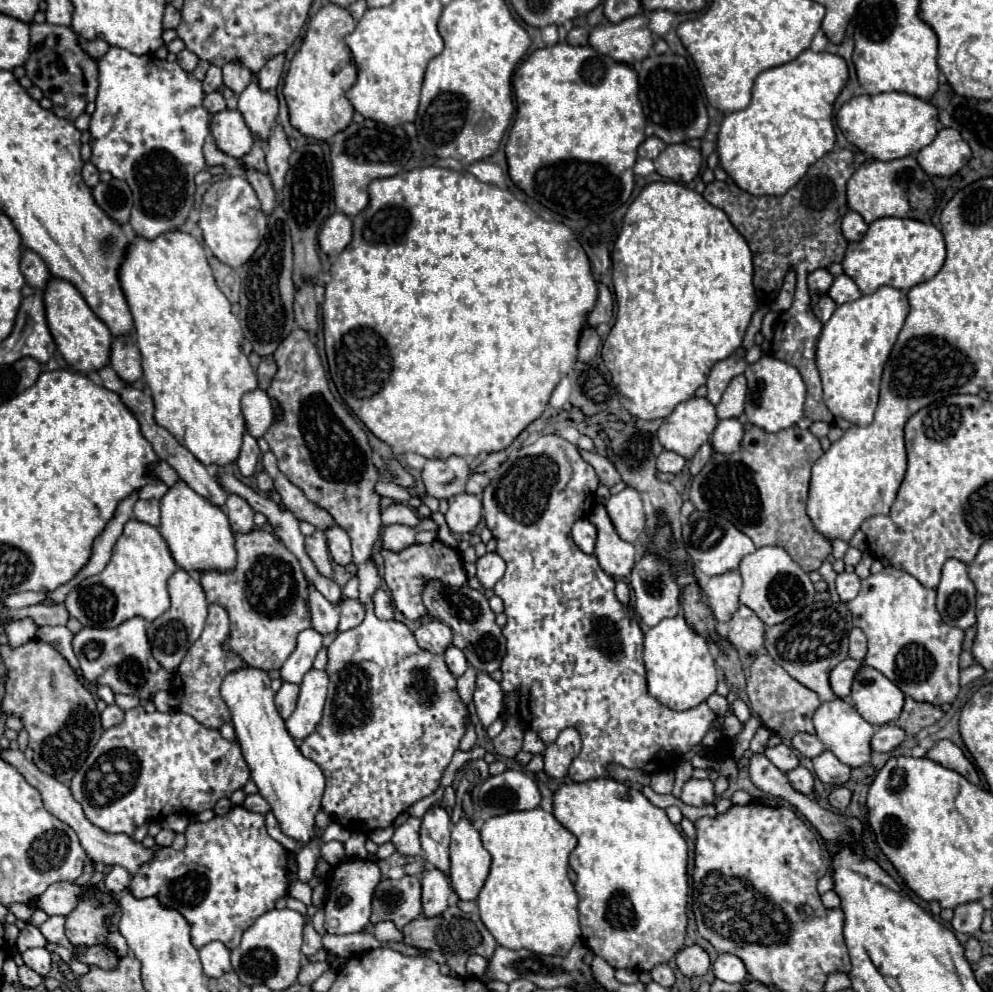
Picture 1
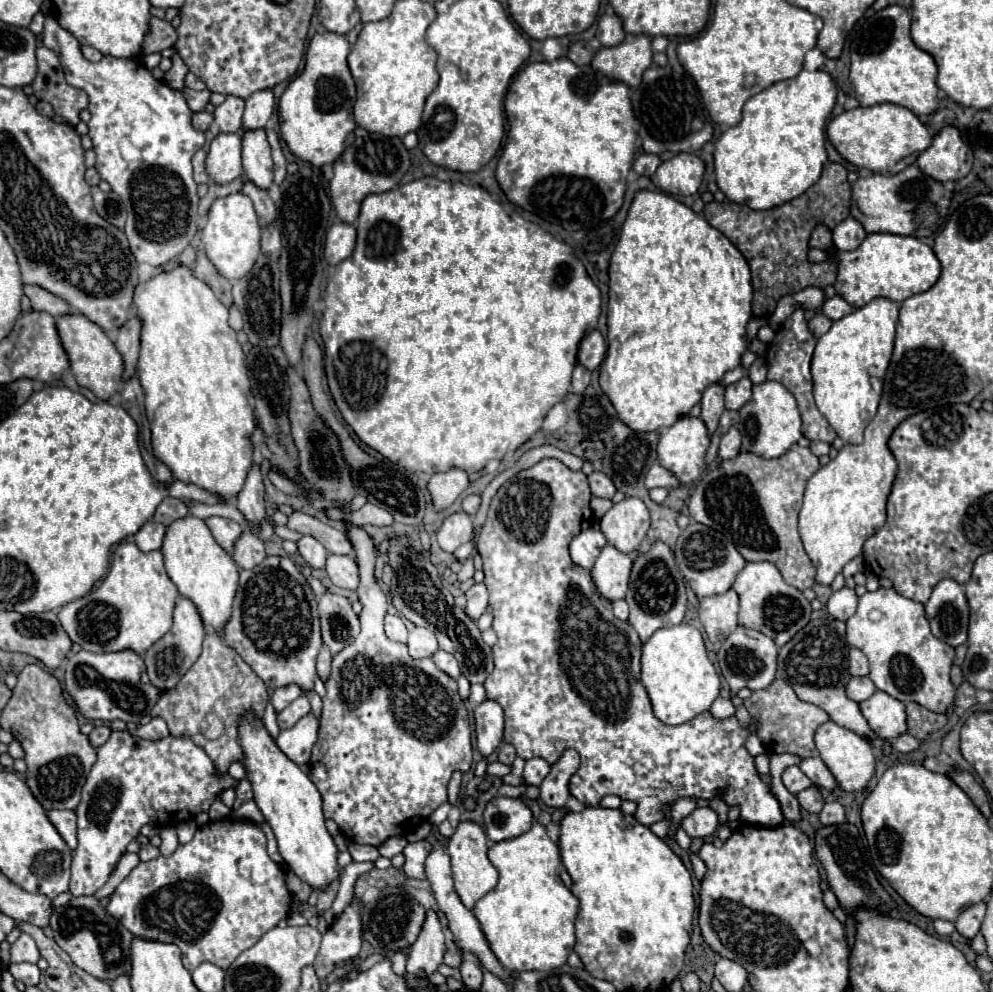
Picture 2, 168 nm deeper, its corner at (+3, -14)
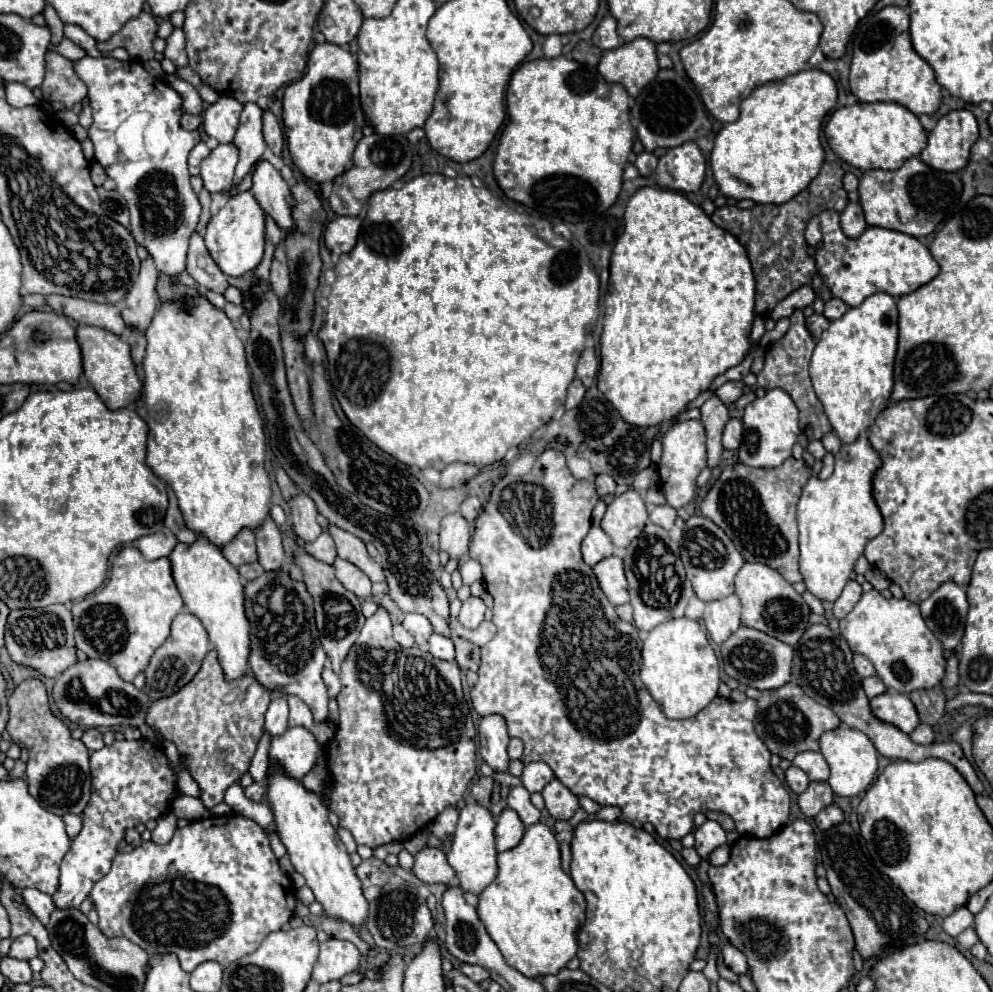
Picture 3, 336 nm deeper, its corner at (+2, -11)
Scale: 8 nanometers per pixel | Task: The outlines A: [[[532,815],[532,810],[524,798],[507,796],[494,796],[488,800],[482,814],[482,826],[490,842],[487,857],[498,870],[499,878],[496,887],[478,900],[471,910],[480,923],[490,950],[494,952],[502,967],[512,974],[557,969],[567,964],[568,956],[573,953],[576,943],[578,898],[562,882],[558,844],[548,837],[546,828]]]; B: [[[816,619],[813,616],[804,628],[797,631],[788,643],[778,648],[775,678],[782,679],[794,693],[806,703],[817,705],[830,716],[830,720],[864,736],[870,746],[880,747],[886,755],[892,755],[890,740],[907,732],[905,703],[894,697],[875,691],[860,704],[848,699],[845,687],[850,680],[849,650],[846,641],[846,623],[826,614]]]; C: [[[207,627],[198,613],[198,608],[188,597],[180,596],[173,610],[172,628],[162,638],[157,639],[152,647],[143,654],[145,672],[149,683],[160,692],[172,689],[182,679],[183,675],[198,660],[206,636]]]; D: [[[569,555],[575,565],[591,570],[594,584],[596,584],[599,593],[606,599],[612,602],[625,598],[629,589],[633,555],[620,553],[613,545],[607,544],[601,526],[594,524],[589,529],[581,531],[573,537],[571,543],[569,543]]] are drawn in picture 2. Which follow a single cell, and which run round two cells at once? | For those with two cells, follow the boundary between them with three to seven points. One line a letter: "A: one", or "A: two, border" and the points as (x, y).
A: two, border (534, 819), (528, 830), (512, 838), (492, 841), (490, 843)
B: two, border (859, 704), (858, 708), (869, 728), (878, 737), (889, 740)
C: one
D: two, border (607, 544), (595, 558), (591, 569)

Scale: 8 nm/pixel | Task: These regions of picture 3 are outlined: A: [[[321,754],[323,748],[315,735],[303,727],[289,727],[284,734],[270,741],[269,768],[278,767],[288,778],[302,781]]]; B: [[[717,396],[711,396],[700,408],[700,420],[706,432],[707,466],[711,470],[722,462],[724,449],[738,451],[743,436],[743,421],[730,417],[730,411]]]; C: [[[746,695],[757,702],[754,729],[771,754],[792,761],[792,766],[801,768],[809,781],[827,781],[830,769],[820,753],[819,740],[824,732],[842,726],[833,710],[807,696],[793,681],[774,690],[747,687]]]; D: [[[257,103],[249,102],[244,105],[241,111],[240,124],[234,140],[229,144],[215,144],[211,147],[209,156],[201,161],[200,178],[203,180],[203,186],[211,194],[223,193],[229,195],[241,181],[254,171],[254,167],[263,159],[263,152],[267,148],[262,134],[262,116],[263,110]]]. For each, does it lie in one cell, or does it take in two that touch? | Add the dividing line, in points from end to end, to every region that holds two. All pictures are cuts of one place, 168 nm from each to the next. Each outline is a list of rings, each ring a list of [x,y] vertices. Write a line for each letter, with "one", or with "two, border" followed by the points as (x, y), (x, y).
A: one
B: two, border (730, 417), (724, 425), (721, 437), (721, 444), (724, 448)
C: two, border (819, 751), (803, 750), (791, 760)
D: two, border (232, 142), (238, 153), (232, 181), (225, 191), (226, 193)

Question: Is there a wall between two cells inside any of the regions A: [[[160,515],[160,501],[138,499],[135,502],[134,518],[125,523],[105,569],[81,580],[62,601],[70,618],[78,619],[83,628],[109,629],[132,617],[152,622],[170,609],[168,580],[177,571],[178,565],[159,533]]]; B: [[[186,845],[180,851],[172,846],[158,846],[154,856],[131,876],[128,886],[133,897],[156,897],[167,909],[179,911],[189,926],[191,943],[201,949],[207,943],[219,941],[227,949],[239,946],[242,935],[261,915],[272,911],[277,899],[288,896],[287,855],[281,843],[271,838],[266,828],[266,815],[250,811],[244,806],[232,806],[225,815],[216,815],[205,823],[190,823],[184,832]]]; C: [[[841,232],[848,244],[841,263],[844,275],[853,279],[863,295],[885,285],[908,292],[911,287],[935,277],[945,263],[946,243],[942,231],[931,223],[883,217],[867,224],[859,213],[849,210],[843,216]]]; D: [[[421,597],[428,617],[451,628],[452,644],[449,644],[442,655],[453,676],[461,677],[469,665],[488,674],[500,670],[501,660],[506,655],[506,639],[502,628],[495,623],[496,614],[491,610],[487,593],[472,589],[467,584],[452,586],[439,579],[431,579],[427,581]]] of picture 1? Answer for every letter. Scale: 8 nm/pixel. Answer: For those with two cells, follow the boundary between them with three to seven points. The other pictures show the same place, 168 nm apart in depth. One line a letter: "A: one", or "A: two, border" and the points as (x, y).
A: two, border (133, 518), (145, 522), (157, 527)
B: one
C: two, border (869, 224), (864, 235), (859, 240), (847, 243)
D: two, border (452, 644), (462, 652), (469, 664)

